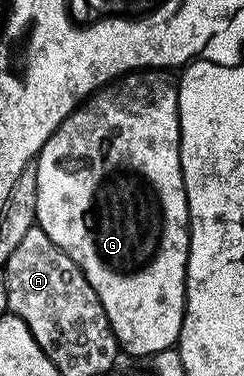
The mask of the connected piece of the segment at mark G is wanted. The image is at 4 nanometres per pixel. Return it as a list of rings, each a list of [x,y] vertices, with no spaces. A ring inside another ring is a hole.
[[[142,69],[140,71],[131,71],[119,79],[114,79],[111,83],[106,83],[101,90],[94,91],[80,107],[77,107],[62,121],[59,129],[55,129],[55,133],[43,145],[43,149],[37,154],[35,160],[37,180],[39,181],[36,226],[41,227],[43,233],[47,233],[47,237],[51,237],[51,241],[55,241],[55,245],[59,245],[59,249],[63,249],[63,253],[67,253],[67,257],[71,257],[71,261],[75,261],[75,265],[79,265],[79,269],[87,277],[87,281],[91,281],[91,289],[95,289],[95,293],[99,293],[99,301],[103,301],[103,309],[107,313],[107,321],[111,325],[113,336],[117,339],[118,348],[124,354],[126,351],[129,355],[146,355],[146,357],[155,356],[163,349],[174,346],[180,340],[181,322],[185,316],[185,270],[187,269],[187,261],[189,260],[189,206],[187,205],[187,193],[185,192],[185,182],[183,181],[183,173],[181,172],[181,122],[179,121],[177,83],[174,80],[169,80],[169,75],[170,72],[165,69]]]

